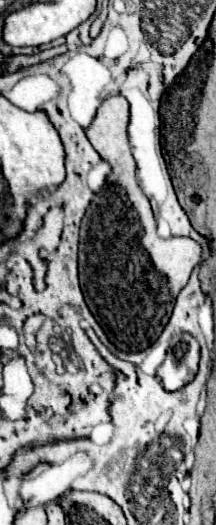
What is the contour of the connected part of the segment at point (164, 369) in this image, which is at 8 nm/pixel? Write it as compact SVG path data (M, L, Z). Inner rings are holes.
M184 333L180 339L172 341L164 363L158 369L164 387L168 391L176 391L182 385L190 383L198 371L198 357L198 343L192 335Z

